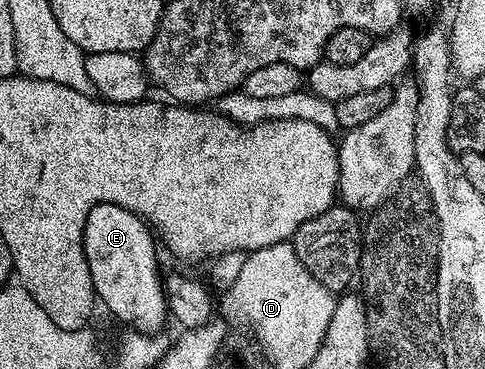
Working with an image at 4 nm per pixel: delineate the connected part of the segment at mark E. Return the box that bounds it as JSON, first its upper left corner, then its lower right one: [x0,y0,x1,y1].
[82,203,168,335]

